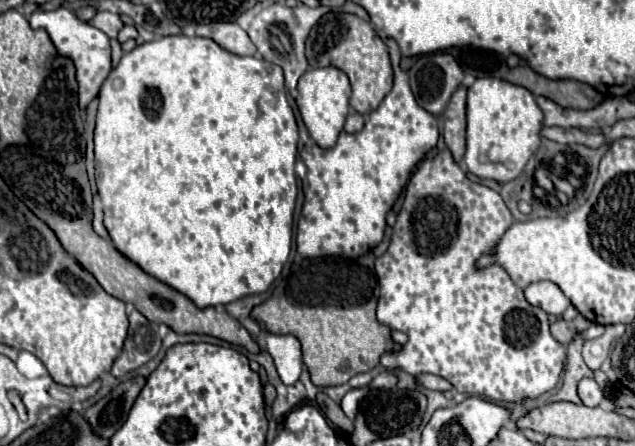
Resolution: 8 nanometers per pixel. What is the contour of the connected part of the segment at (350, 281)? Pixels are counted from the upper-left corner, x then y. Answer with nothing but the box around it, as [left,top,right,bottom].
[252,252,398,388]

